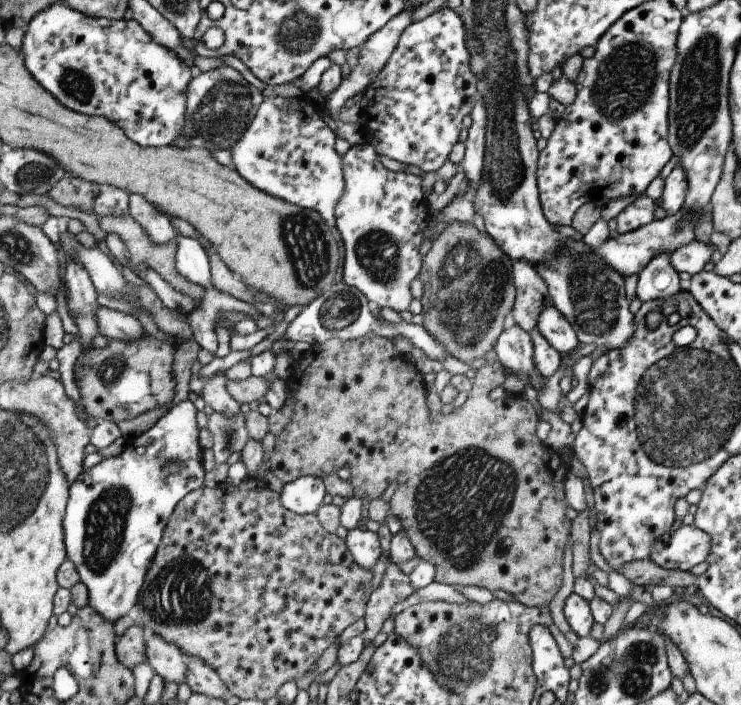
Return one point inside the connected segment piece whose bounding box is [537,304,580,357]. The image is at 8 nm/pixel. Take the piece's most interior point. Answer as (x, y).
(551, 322)

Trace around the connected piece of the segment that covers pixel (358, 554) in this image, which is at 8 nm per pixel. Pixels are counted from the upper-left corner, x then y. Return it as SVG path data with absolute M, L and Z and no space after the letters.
M357 527L348 531L346 541L354 559L366 569L371 569L381 556L381 542L376 532L364 527Z

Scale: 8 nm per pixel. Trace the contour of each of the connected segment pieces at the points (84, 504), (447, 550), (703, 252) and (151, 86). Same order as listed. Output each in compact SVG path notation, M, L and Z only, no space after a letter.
M193 401L180 402L149 430L131 437L122 453L107 457L93 468L83 471L70 486L70 499L64 518L68 559L76 564L82 581L88 586L89 605L108 621L117 622L140 602L145 579L164 540L169 519L189 493L205 484L207 473L203 466L203 448L199 448L199 432L204 430L199 430L197 414L199 412Z
M365 335L356 339L344 341L337 337L323 346L314 346L301 358L294 367L292 375L297 380L297 390L294 393L294 413L288 430L279 435L275 441L273 454L270 457L270 469L285 485L305 475L325 476L339 472L343 466L350 469L349 484L353 486L353 495L358 498L368 497L369 500L380 497L383 490L390 482L397 481L391 498L391 514L401 519L403 531L415 545L416 554L423 561L431 561L436 564L436 580L448 585L475 585L489 590L504 590L510 592L523 604L530 607L547 606L557 596L559 588L563 586L563 552L565 542L569 536L569 520L565 516L565 472L567 462L562 455L549 449L538 437L537 425L540 421L537 417L535 406L526 398L506 396L503 399L491 400L491 390L501 386L505 382L506 370L504 364L497 355L490 355L484 363L475 370L473 378L474 388L470 390L470 397L459 409L443 416L439 413L431 418L429 406L427 406L426 387L423 374L417 370L413 362L405 360L403 354L399 354L393 346L390 338L381 335Z
M693 239L671 252L669 262L678 273L687 272L692 275L699 272L711 260L714 248L713 245Z
M67 2L51 5L29 23L21 51L29 72L66 107L112 120L142 147L171 147L177 136L188 140L184 134L188 120L187 90L196 71L168 47L161 46L137 19L92 17Z

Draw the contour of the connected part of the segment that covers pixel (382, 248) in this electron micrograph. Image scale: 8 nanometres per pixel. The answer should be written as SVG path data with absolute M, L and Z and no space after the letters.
M368 142L353 145L344 156L347 190L336 206L336 226L344 243L342 276L347 285L362 290L380 308L391 308L399 313L409 310L413 302L411 282L419 278L424 268L425 256L421 254L421 244L430 221L429 202L424 191L423 176L387 170L379 156L376 146Z

